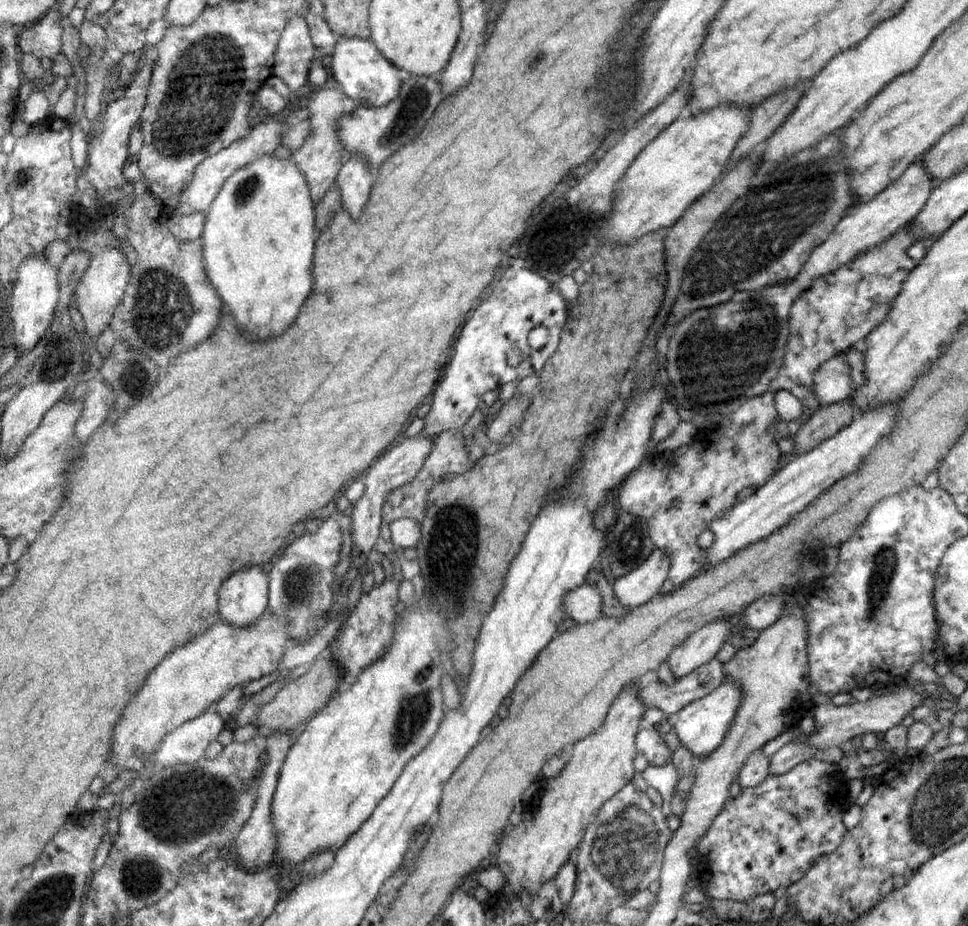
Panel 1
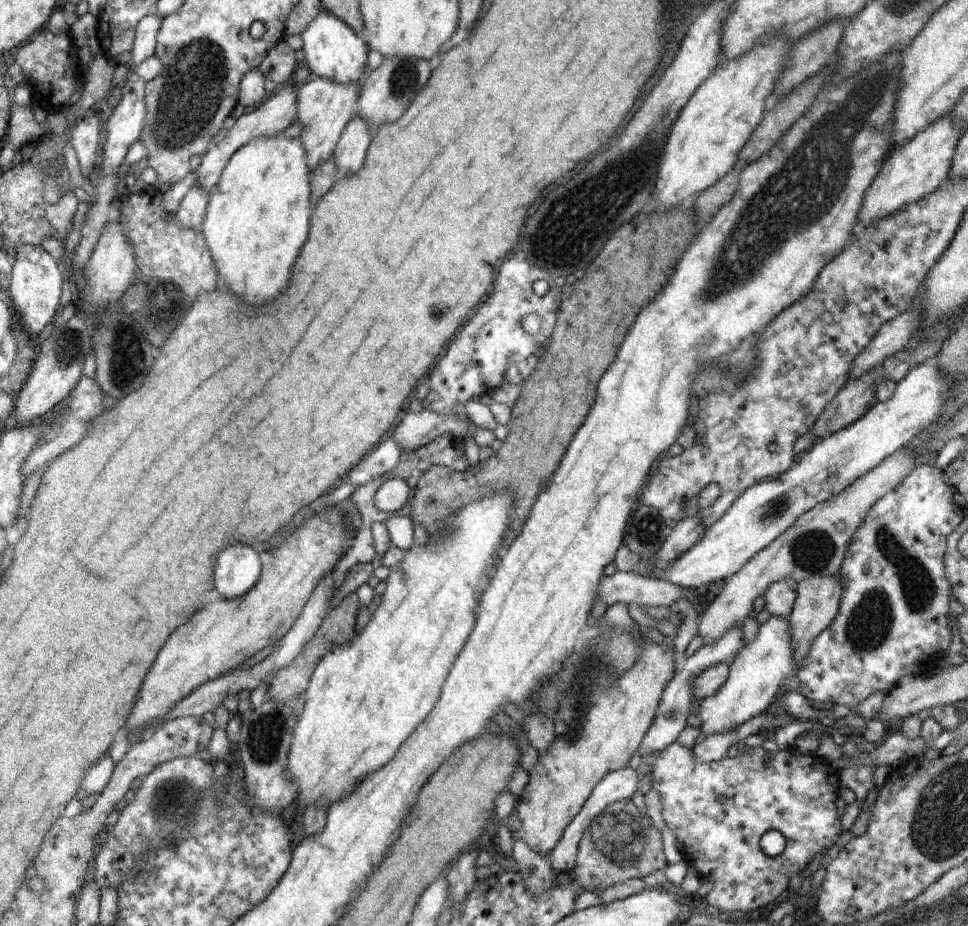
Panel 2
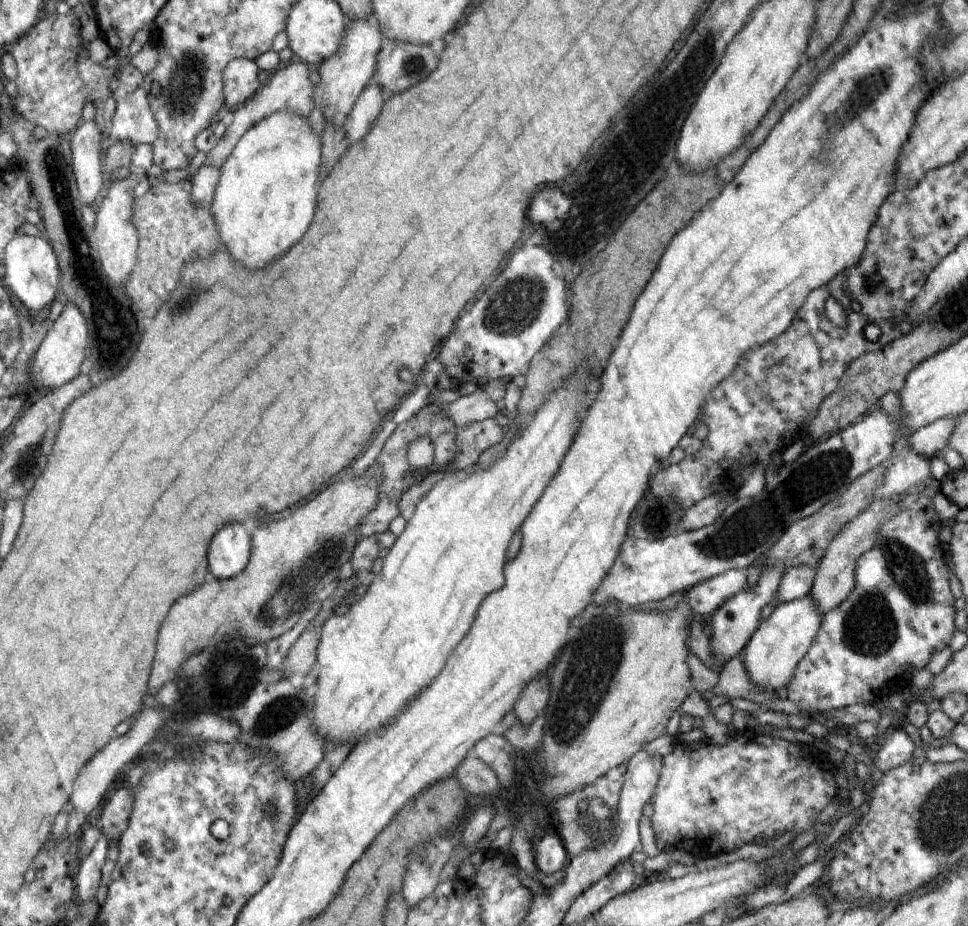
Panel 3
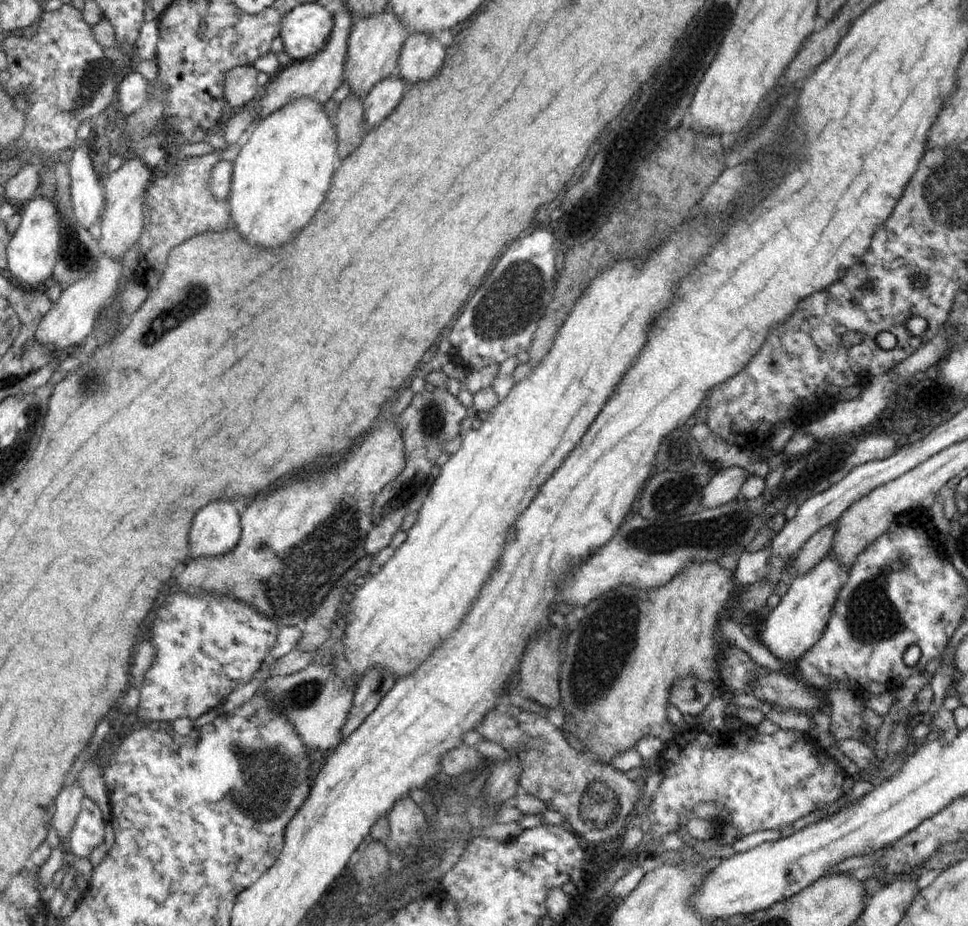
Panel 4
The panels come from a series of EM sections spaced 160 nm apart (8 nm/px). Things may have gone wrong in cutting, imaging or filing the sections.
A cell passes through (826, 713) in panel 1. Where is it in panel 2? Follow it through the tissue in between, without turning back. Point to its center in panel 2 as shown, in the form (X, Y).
(915, 693)

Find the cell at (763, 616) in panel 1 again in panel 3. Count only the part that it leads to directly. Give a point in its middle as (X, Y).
(795, 584)

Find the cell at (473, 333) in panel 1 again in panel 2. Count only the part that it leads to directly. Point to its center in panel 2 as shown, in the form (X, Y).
(493, 349)

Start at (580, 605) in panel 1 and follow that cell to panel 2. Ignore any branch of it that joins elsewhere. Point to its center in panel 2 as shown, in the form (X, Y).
(625, 588)

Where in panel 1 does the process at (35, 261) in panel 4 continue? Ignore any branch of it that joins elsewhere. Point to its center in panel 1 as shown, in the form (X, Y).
(32, 304)

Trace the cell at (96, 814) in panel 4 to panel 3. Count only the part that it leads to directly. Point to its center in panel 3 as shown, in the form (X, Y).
(90, 871)

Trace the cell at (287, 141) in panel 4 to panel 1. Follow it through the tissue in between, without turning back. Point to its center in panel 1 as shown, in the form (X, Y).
(259, 236)

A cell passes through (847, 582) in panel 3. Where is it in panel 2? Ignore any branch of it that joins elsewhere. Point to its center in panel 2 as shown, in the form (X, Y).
(818, 601)

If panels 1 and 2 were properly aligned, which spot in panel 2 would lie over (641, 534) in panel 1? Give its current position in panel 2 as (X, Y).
(651, 533)

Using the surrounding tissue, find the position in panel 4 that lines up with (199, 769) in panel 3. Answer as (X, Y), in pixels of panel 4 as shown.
(197, 761)

